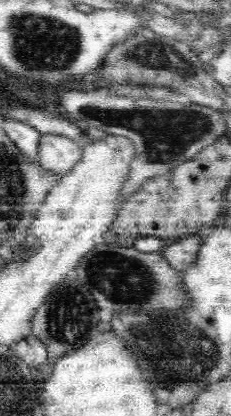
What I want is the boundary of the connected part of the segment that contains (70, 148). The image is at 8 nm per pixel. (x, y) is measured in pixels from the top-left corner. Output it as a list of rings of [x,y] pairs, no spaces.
[[[42,135],[38,146],[39,164],[54,174],[71,171],[82,157],[82,144],[68,137]]]

